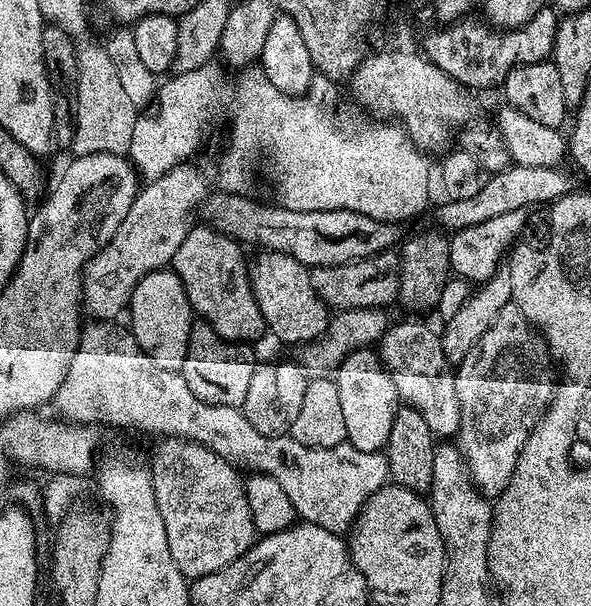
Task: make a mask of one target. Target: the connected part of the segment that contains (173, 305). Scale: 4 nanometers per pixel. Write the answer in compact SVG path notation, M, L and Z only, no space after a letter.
M169 268L147 274L134 288L129 305L130 312L129 330L134 334L135 341L159 364L159 368L180 371L188 350L193 313L179 276Z

